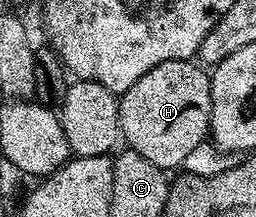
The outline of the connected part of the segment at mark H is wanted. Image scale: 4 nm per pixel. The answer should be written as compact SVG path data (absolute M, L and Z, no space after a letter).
M194 59L170 60L161 62L161 66L153 66L149 74L141 74L141 78L137 78L137 82L129 86L129 90L122 92L118 101L119 130L125 144L127 140L126 147L141 154L141 158L153 162L153 166L164 170L172 170L171 168L175 167L178 169L198 144L208 139L213 110L211 77L208 69L200 66Z

